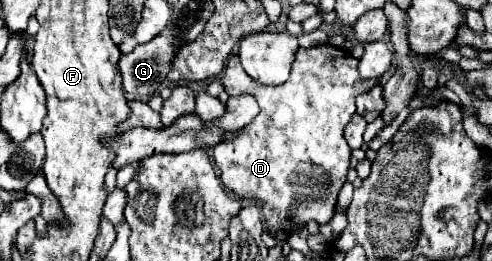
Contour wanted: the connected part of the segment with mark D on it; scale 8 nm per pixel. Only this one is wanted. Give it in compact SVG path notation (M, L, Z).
M329 44L299 48L289 80L279 86L263 86L247 76L237 54L229 58L225 74L221 78L225 92L229 96L241 94L255 96L261 112L235 138L219 142L213 148L213 162L219 168L219 180L227 190L237 194L239 198L255 200L261 204L263 220L271 234L277 234L279 230L301 228L309 220L325 224L333 218L337 192L345 184L351 158L351 148L343 138L343 130L351 120L351 116L355 114L355 98L377 84L377 80L361 82L357 64L359 60L355 60L351 54Z

